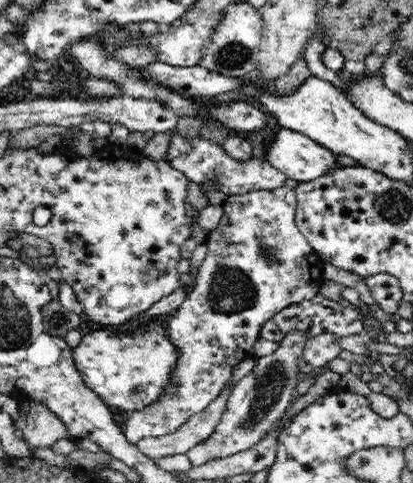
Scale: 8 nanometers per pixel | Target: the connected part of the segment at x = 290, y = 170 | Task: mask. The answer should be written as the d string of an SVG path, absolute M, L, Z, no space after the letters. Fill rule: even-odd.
M280 127L269 148L267 148L267 161L276 170L283 172L287 180L298 183L313 182L319 179L319 176L331 175L340 167L331 150L324 148L323 145L311 140L311 137L305 136L303 133L292 131L288 128ZM333 168L333 170L331 170Z

